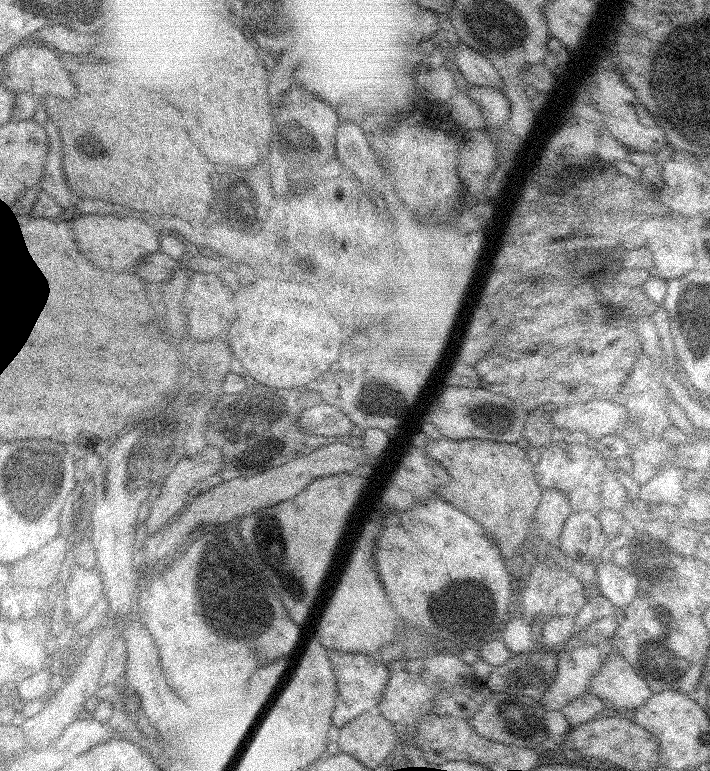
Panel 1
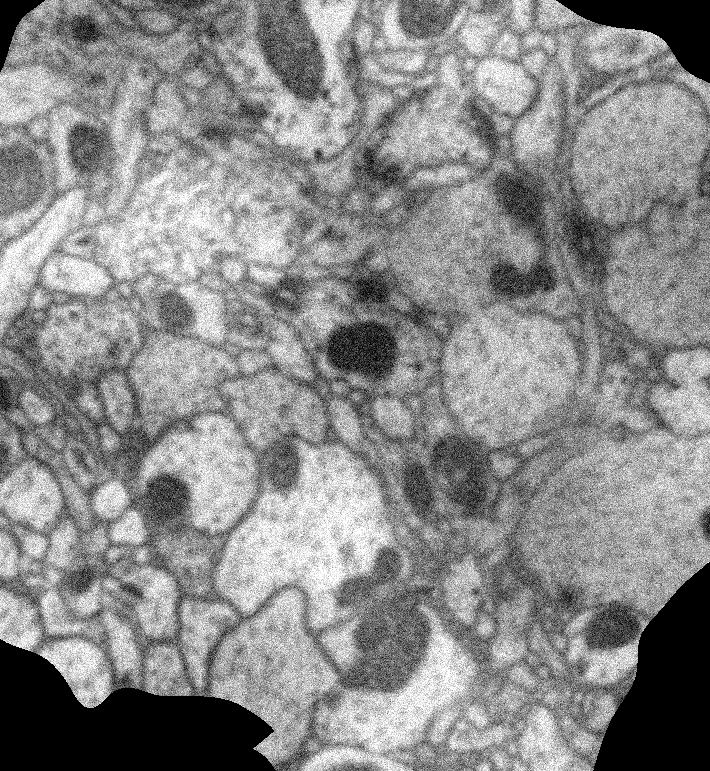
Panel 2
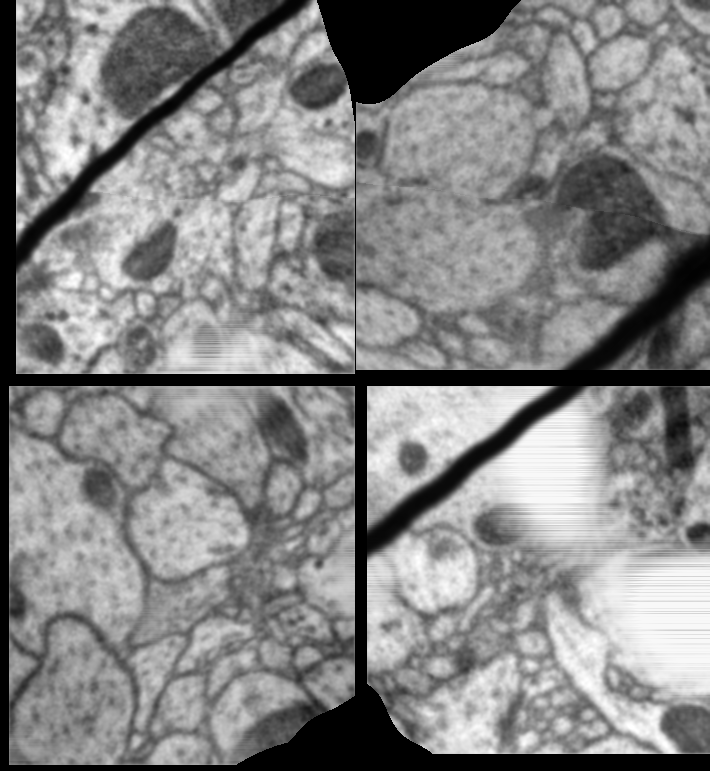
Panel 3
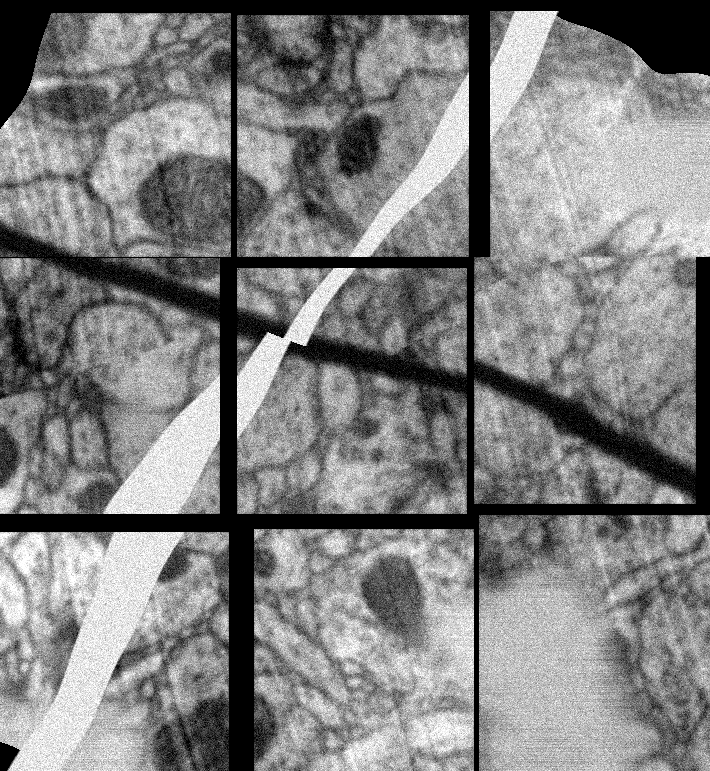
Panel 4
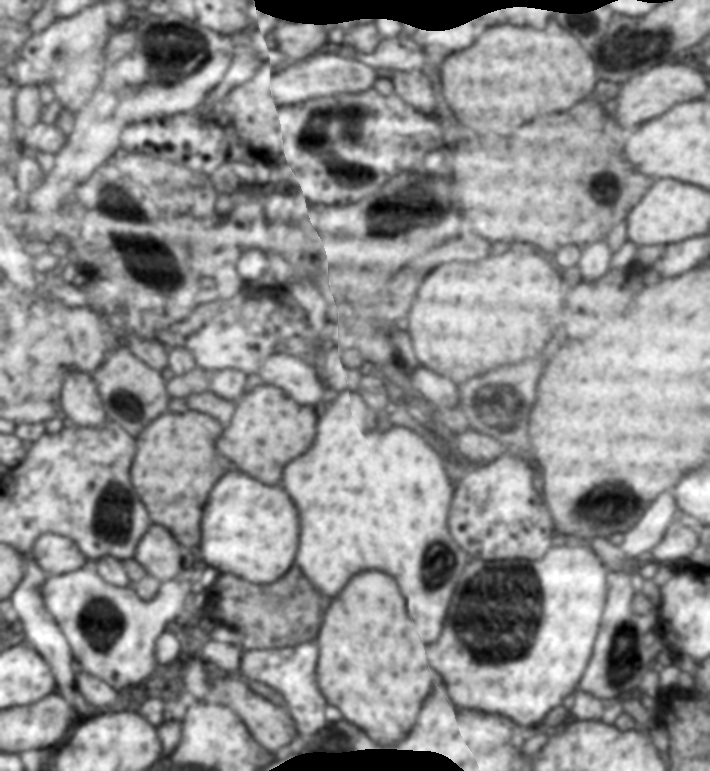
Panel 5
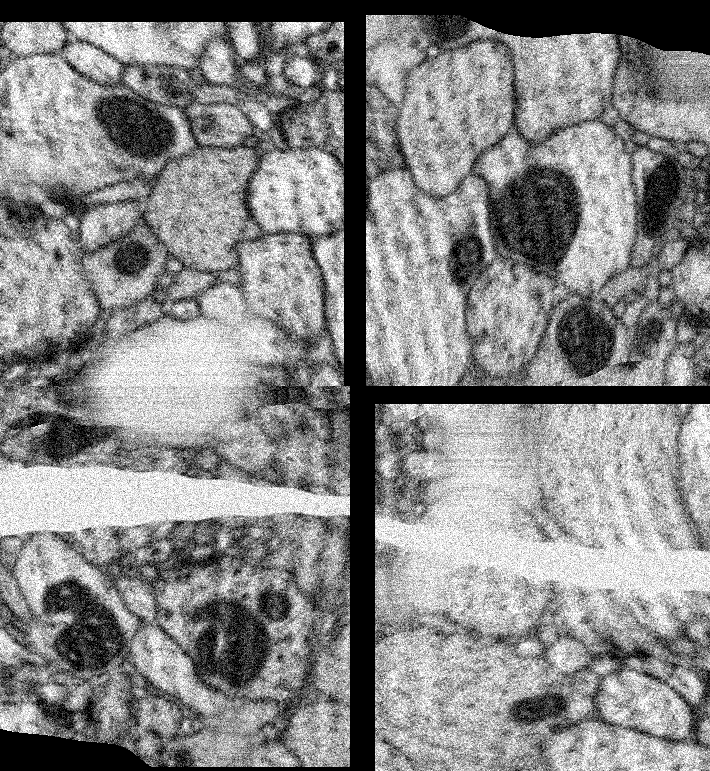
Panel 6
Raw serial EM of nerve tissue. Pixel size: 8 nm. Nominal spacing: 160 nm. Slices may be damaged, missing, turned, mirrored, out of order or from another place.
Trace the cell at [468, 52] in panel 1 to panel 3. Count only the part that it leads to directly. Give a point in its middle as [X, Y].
[28, 65]

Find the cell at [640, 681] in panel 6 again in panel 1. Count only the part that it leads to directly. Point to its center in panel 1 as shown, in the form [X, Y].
[112, 240]

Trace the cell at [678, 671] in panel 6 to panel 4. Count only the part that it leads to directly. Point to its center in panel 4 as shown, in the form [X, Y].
[635, 237]

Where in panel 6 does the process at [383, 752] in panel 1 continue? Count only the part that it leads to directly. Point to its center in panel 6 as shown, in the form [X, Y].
[371, 22]

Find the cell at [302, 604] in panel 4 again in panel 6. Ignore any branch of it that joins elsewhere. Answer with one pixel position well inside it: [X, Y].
[8, 287]

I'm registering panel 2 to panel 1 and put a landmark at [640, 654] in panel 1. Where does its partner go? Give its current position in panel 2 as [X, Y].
[10, 461]

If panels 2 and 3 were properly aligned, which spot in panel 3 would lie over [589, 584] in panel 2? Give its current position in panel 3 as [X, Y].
[476, 506]

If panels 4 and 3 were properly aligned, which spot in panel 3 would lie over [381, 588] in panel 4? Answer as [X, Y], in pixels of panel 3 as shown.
[156, 250]

